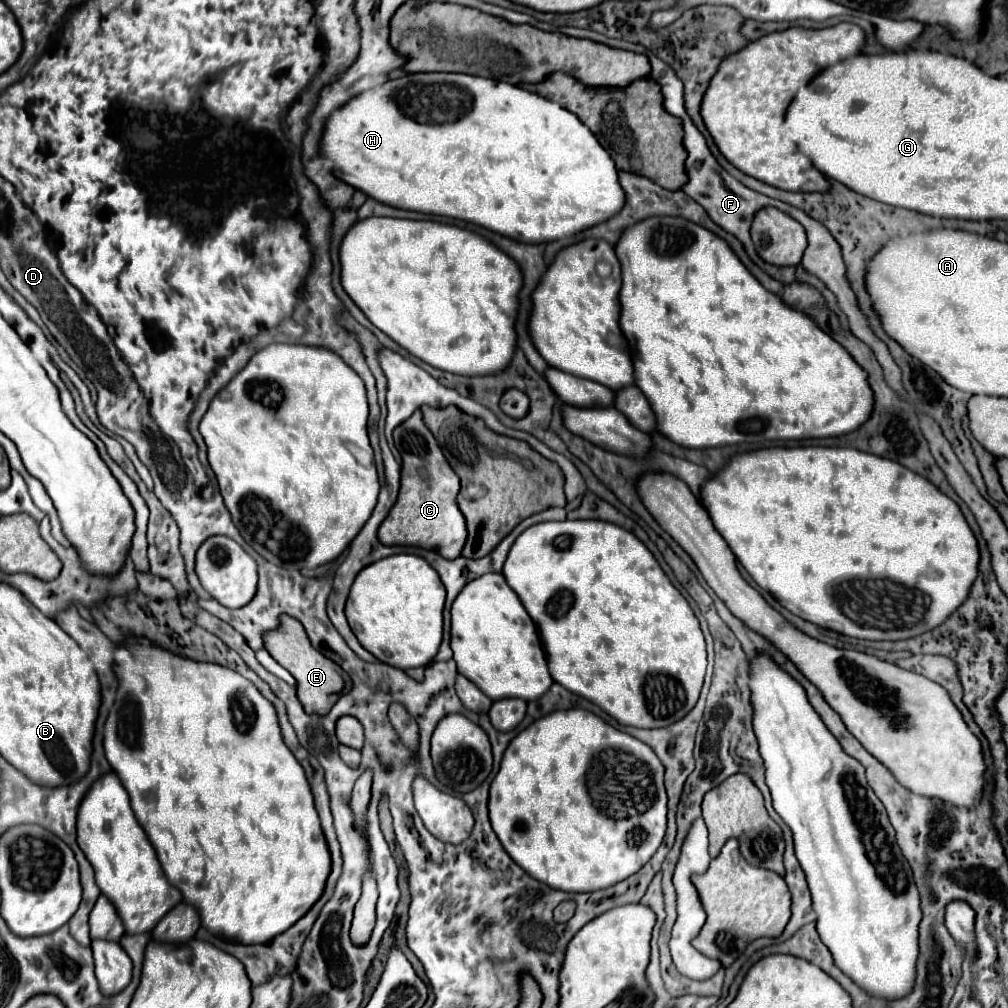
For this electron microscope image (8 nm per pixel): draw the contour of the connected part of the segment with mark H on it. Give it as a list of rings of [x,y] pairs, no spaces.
[[[410,73],[402,79],[392,79],[376,89],[370,89],[368,93],[362,93],[360,97],[354,97],[352,101],[348,101],[348,105],[340,107],[328,119],[320,153],[324,159],[332,161],[332,167],[336,169],[342,181],[348,181],[352,187],[362,189],[366,195],[386,205],[464,219],[464,221],[482,225],[490,231],[512,237],[516,241],[522,241],[522,243],[552,243],[564,237],[572,237],[580,231],[586,231],[590,227],[596,227],[612,219],[626,205],[624,189],[620,187],[620,181],[618,181],[616,163],[612,161],[610,153],[600,145],[596,135],[584,123],[580,123],[580,119],[574,113],[566,111],[564,107],[536,93],[524,91],[504,81],[492,81],[486,77],[474,77],[474,75],[464,75],[464,73]]]

